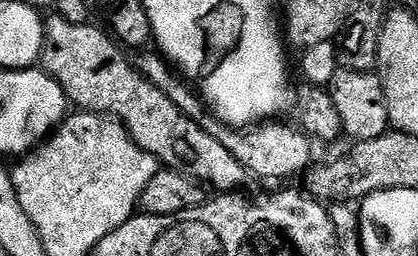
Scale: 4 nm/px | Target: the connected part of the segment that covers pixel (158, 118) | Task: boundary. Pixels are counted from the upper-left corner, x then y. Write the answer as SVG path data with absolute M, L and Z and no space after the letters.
M54 16L46 22L46 45L40 59L46 73L62 86L67 99L79 111L105 114L118 119L134 142L157 158L163 167L179 170L218 192L238 192L248 171L201 121L183 112L152 80L125 58L123 47L97 24L68 24Z

